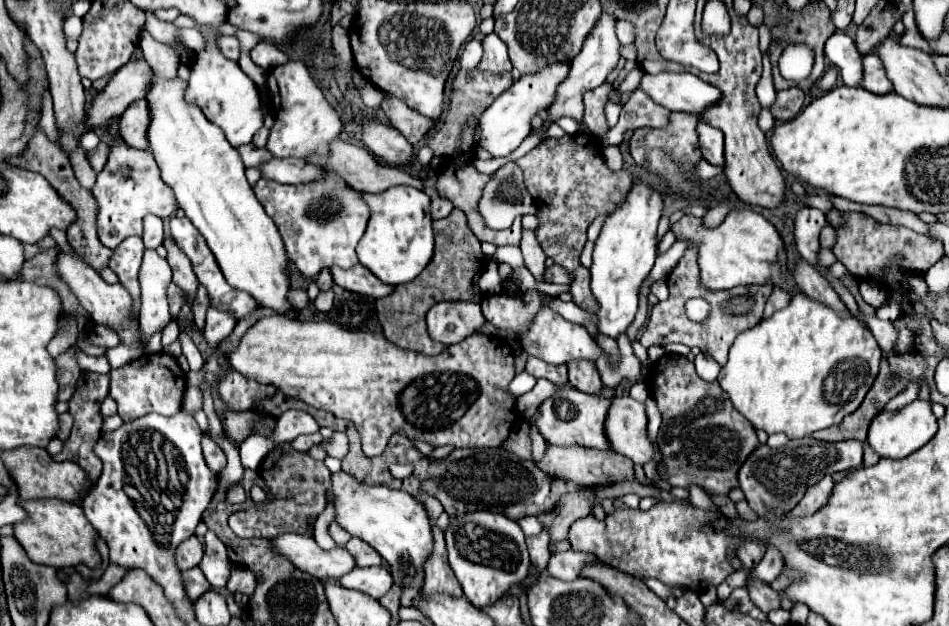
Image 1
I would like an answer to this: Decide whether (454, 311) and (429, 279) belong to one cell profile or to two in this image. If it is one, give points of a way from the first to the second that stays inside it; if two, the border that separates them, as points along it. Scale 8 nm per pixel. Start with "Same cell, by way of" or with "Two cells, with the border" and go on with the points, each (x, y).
Two cells, with the border (449, 345), (443, 345), (443, 343), (435, 341), (430, 336), (426, 322), (428, 310), (434, 304), (443, 301), (481, 303)

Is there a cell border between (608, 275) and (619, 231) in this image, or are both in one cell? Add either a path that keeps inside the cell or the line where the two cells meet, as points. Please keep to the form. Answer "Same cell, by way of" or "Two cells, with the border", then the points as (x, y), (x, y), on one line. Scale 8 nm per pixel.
Same cell, by way of (606, 254)

